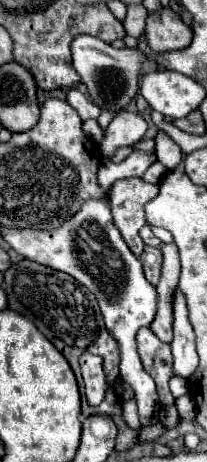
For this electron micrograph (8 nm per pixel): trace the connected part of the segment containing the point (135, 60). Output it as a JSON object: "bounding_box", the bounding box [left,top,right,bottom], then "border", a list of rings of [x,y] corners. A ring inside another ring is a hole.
{"bounding_box":[72,36,145,112],"border":[[[76,36],[74,42],[72,42],[72,60],[74,60],[76,72],[82,76],[84,86],[88,88],[88,96],[102,110],[120,112],[136,96],[136,92],[138,92],[138,78],[136,78],[136,74],[138,74],[140,64],[145,60],[144,56],[136,48],[116,50],[110,44],[102,42],[100,38]]]}

